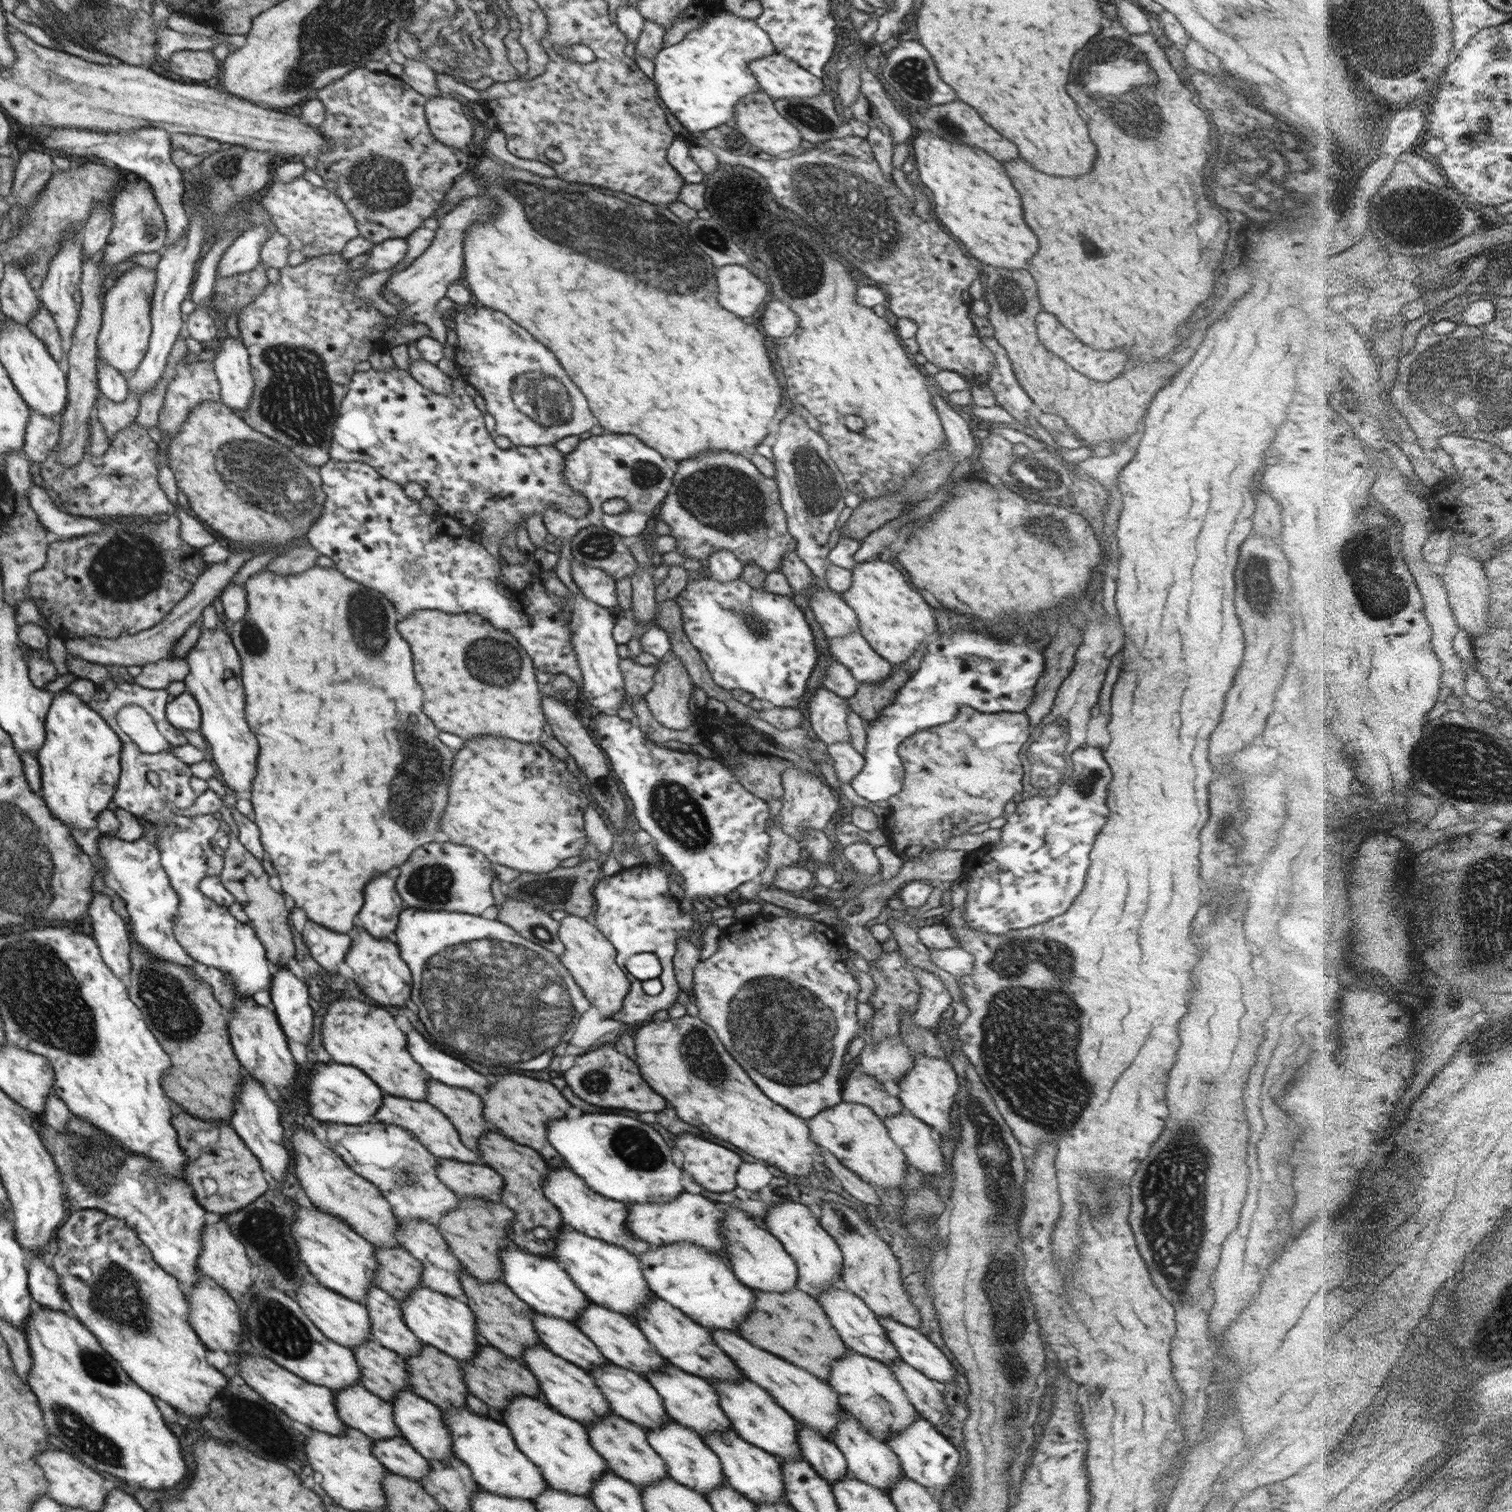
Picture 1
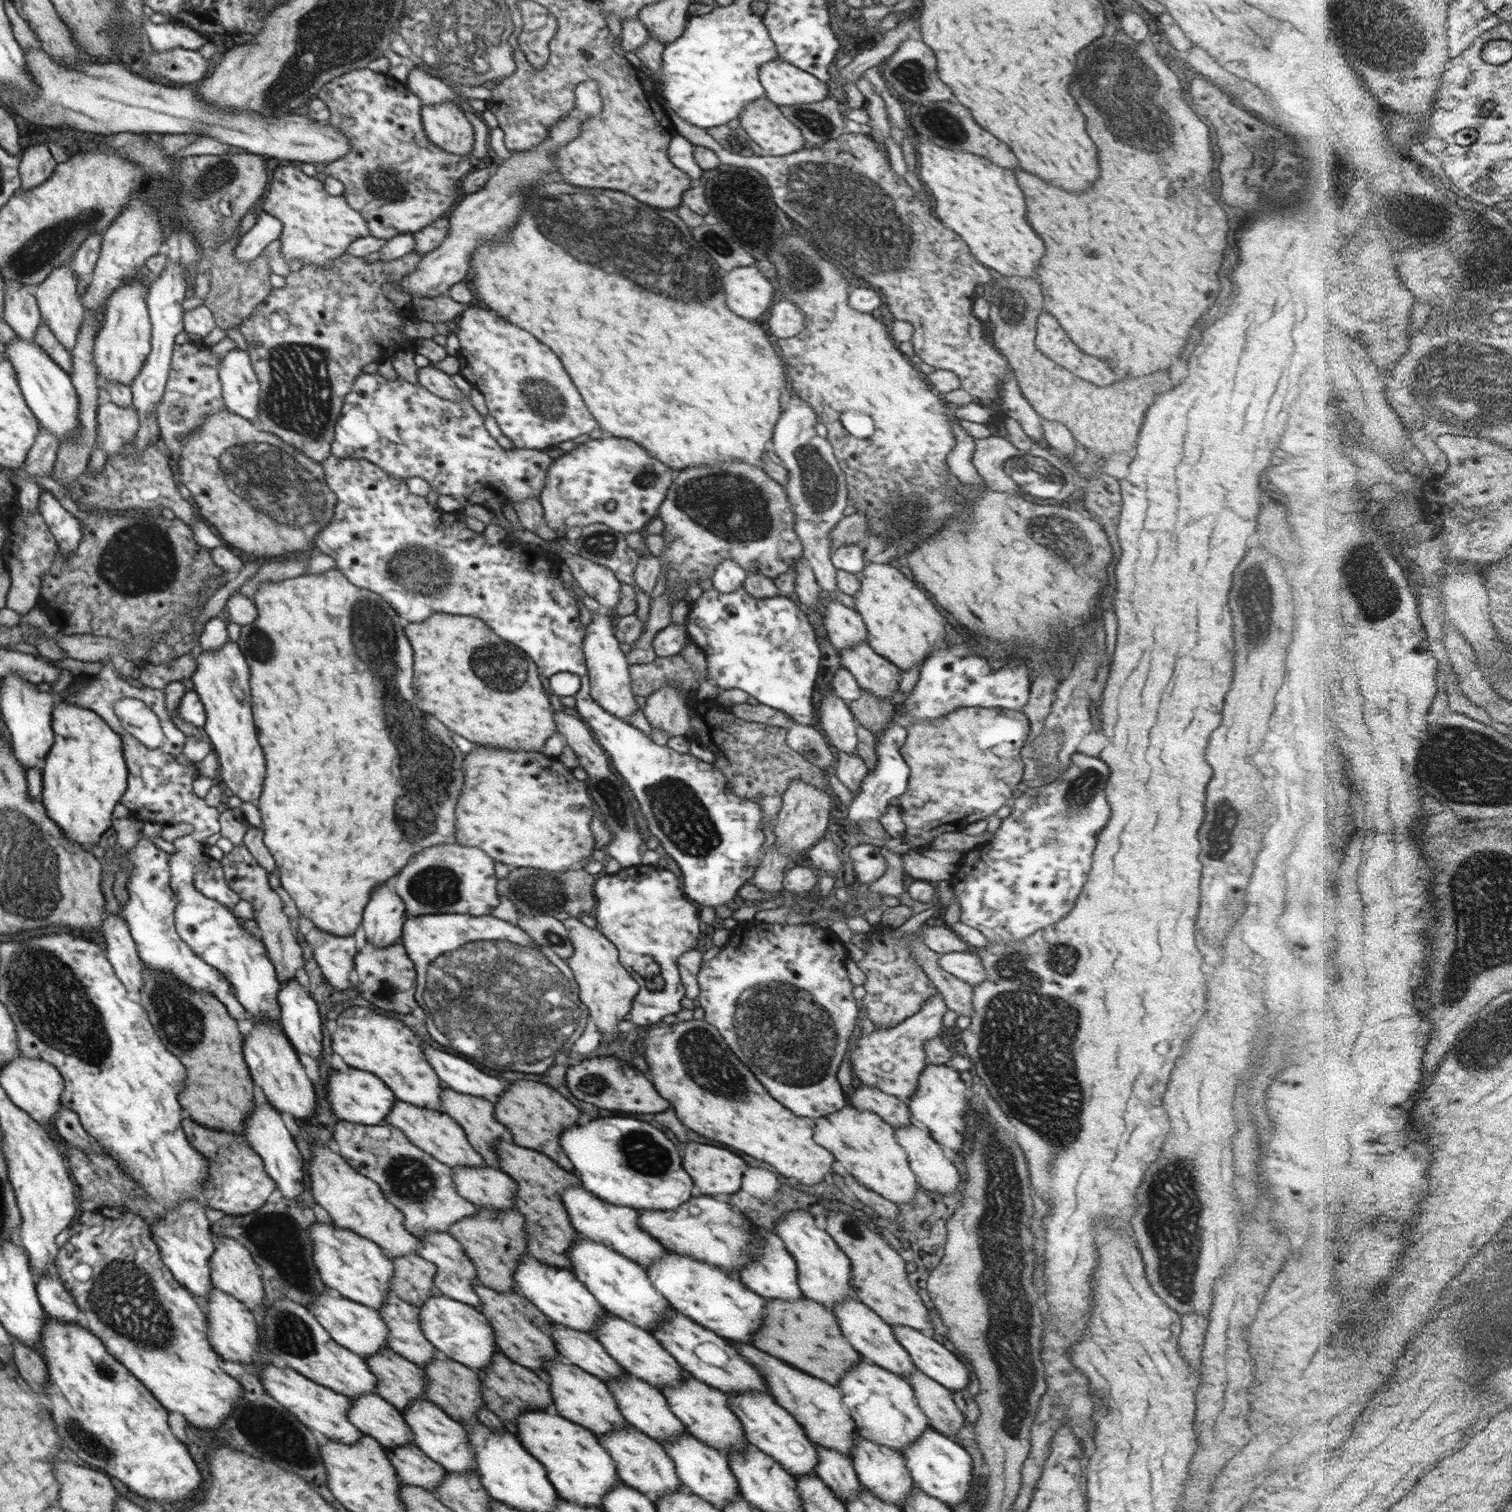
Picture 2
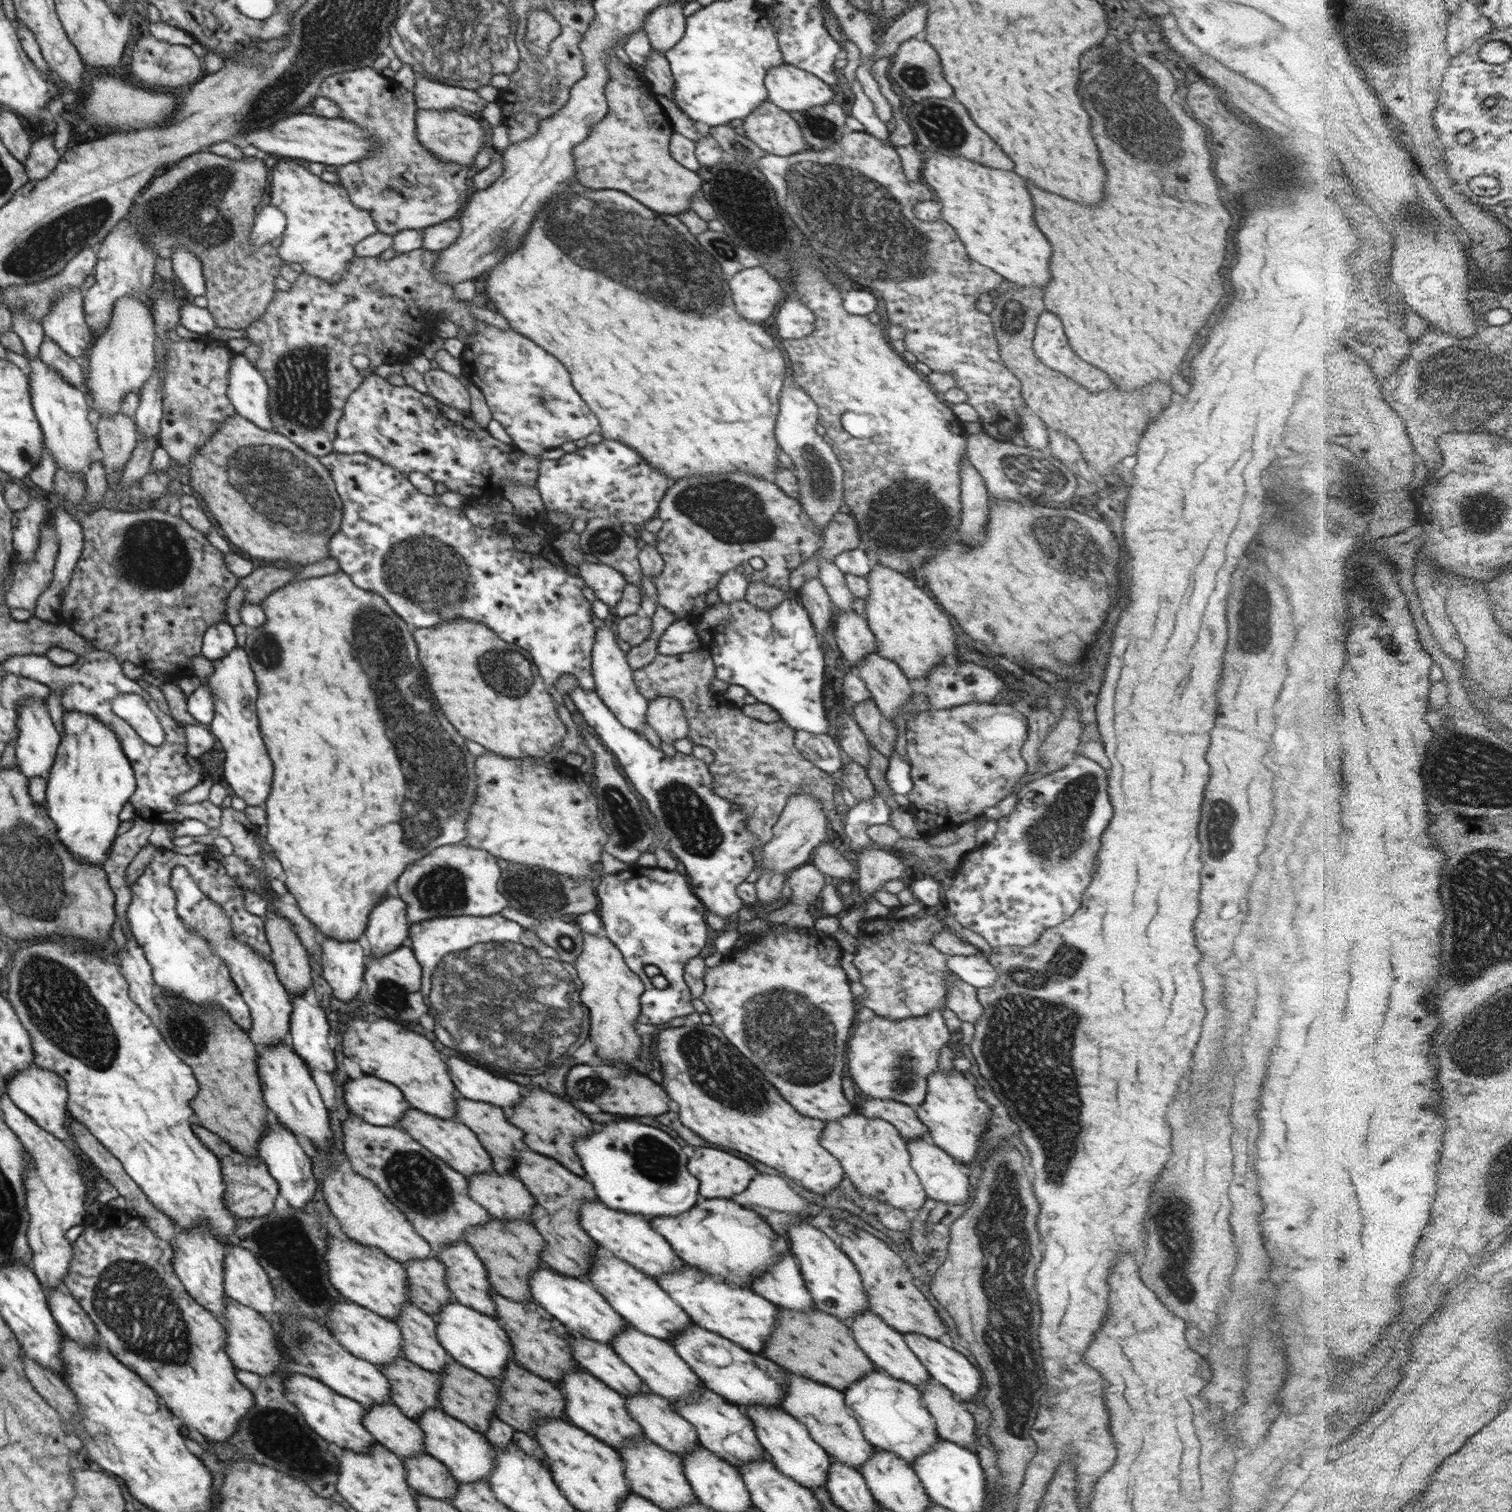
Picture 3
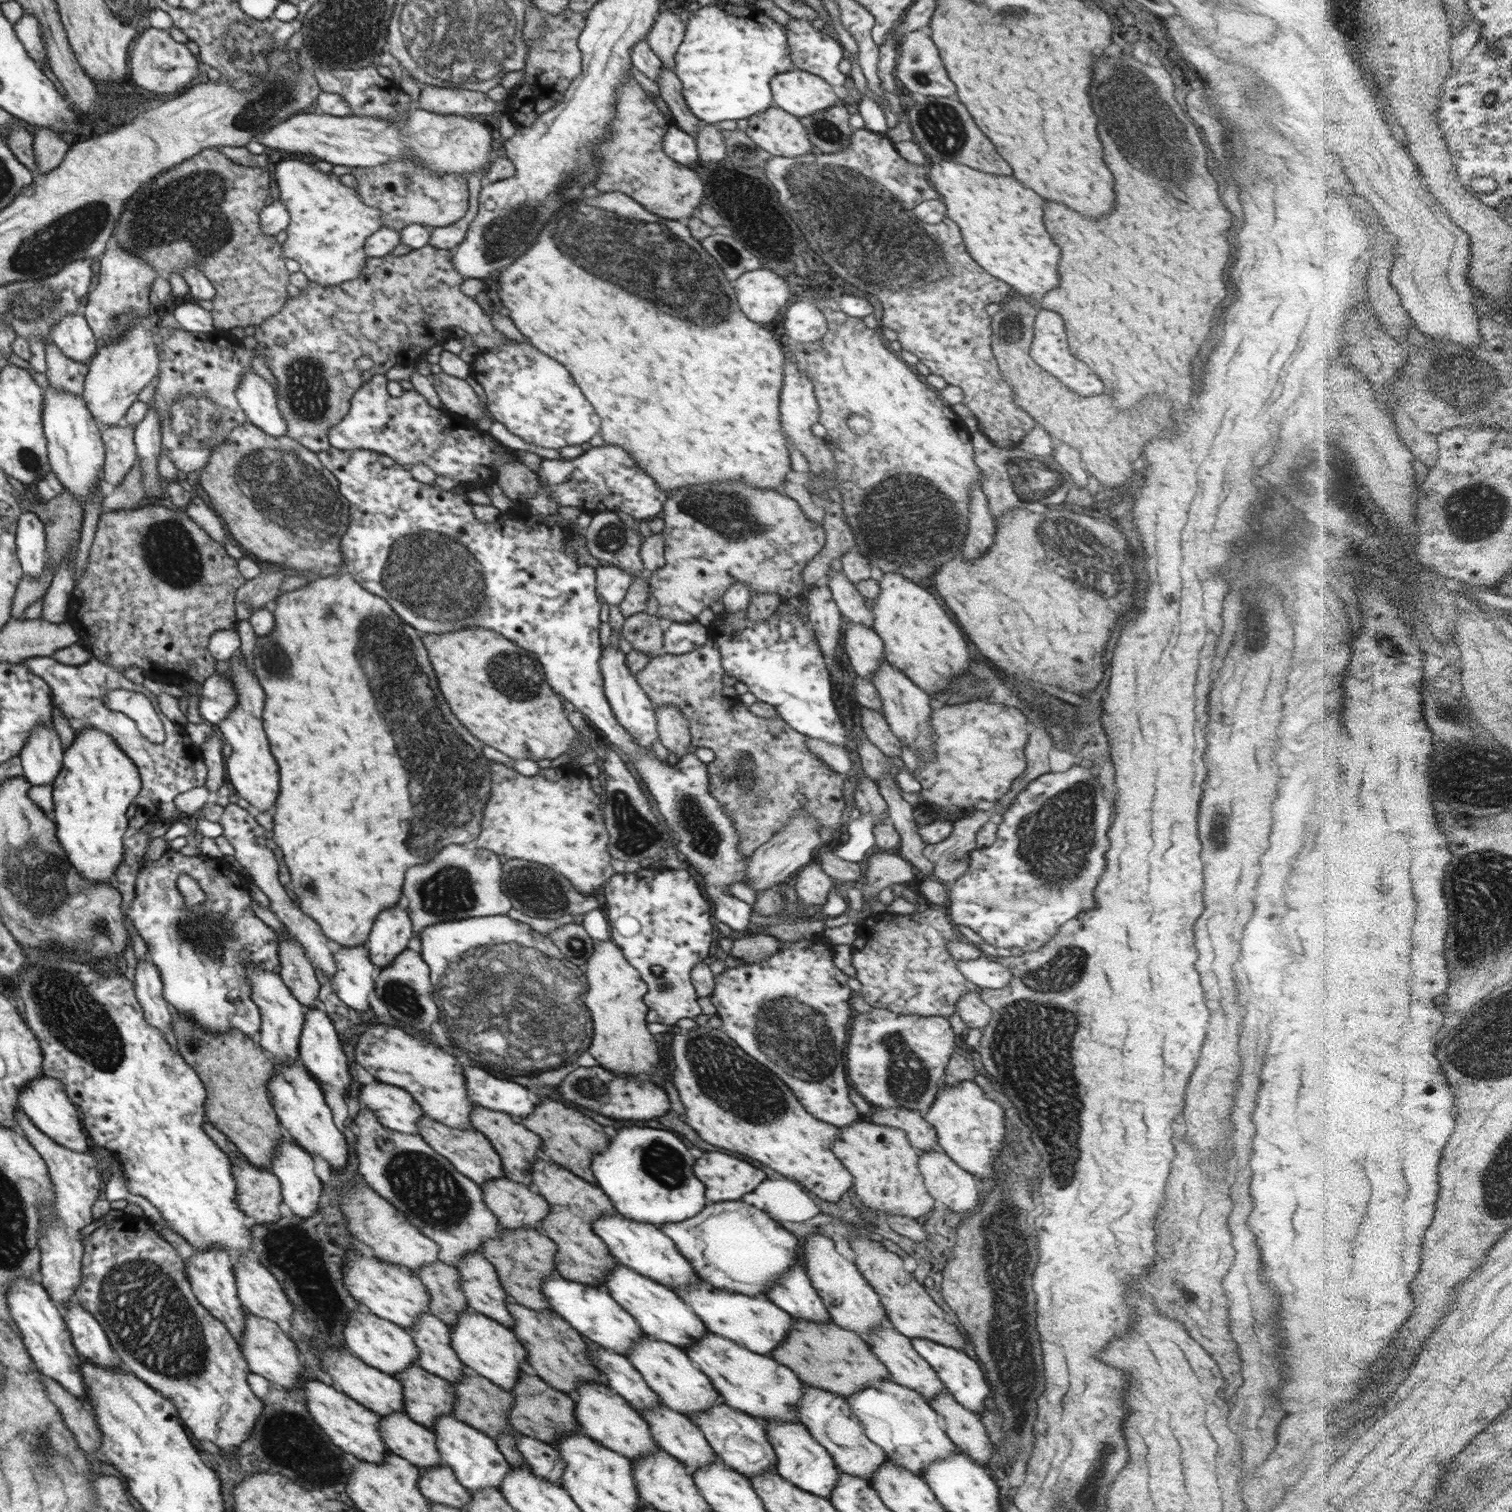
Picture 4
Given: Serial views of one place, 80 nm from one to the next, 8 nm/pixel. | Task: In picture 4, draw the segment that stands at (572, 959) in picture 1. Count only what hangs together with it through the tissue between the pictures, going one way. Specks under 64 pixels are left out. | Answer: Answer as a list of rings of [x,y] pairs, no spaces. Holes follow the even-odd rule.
[[[612,940],[594,941],[593,947],[590,958],[582,966],[588,981],[588,990],[583,998],[593,1020],[593,1037],[588,1051],[600,1061],[600,1066],[619,1077],[650,1080],[660,1063],[660,1055],[658,1041],[648,1031],[645,1019],[649,1011],[643,997],[647,984]]]

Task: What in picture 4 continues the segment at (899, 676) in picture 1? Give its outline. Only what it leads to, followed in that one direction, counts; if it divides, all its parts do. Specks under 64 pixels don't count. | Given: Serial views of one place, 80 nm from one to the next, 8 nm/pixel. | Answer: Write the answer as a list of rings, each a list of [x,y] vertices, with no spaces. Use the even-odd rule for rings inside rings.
[[[862,707],[860,718],[862,718],[862,729],[870,743],[880,749],[886,757],[898,761],[903,742],[892,733],[885,716],[877,710]]]

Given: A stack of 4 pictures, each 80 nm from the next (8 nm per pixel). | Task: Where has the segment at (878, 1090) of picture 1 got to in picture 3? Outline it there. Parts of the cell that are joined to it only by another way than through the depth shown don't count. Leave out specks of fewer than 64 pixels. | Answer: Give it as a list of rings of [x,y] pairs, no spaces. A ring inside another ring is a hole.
[[[866,1095],[857,1099],[856,1109],[861,1115],[887,1120],[899,1130],[905,1140],[926,1136],[928,1128],[918,1118],[915,1108],[897,1100],[879,1099]]]

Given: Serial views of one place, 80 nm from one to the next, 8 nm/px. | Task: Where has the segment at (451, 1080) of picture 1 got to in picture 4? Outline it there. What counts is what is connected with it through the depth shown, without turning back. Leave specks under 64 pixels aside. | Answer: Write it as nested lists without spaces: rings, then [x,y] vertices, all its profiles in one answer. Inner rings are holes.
[[[480,1067],[463,1068],[463,1075],[469,1099],[491,1111],[505,1112],[520,1120],[539,1103],[526,1087],[495,1077]]]

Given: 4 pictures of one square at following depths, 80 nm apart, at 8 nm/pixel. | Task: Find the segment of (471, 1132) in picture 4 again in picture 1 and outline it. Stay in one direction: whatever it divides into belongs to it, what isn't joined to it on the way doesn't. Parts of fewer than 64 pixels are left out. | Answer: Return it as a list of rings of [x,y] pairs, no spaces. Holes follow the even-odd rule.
[[[384,1094],[381,1107],[376,1111],[376,1121],[395,1124],[405,1128],[414,1135],[419,1143],[436,1158],[457,1160],[463,1163],[479,1163],[479,1155],[462,1144],[454,1125],[428,1101],[410,1100],[402,1097]]]

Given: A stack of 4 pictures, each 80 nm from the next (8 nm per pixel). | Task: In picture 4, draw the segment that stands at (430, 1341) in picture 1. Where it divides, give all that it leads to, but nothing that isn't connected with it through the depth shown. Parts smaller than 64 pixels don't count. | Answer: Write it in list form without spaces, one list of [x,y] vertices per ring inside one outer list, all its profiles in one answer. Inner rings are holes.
[[[468,1309],[462,1311],[457,1321],[449,1325],[449,1331],[452,1335],[452,1349],[465,1366],[508,1392],[517,1383],[518,1375],[530,1371],[528,1353],[513,1331],[482,1313]]]

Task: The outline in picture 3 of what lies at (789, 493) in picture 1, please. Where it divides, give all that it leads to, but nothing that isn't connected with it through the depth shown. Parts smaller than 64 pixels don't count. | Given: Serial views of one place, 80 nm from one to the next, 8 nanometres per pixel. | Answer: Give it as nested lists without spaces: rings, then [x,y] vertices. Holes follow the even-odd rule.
[[[788,374],[784,378],[784,388],[782,388],[782,396],[780,396],[780,414],[778,414],[775,437],[780,452],[784,452],[792,458],[794,469],[798,472],[799,497],[797,499],[802,510],[807,514],[807,518],[820,528],[820,531],[823,531],[845,500],[843,497],[843,468],[834,449],[825,441],[824,436],[816,433],[818,423],[818,405],[794,382],[794,376]],[[815,553],[813,559],[816,559],[816,563],[819,565],[817,578],[830,595],[831,603],[836,606],[837,610],[854,611],[851,604],[856,596],[850,592],[846,580],[844,580],[844,573],[826,557],[816,558]]]

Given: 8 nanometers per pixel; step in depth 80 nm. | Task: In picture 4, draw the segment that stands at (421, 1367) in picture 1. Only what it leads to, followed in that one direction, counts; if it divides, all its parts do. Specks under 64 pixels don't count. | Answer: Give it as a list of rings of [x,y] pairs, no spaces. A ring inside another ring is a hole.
[[[476,1372],[470,1375],[464,1373],[459,1381],[452,1383],[452,1385],[455,1392],[453,1417],[456,1420],[469,1424],[472,1428],[478,1429],[493,1439],[502,1433],[506,1433],[512,1435],[515,1440],[518,1432],[509,1424],[507,1419],[509,1417],[507,1412],[515,1401],[515,1397],[510,1392]]]

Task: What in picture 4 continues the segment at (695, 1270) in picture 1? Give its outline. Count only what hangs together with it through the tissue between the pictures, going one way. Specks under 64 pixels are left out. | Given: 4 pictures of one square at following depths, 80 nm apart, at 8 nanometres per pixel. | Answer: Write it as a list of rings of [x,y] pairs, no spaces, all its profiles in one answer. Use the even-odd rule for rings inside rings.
[[[703,1279],[698,1280],[698,1284],[672,1289],[694,1311],[694,1314],[700,1317],[710,1333],[742,1344],[744,1348],[750,1348],[750,1352],[758,1354],[772,1352],[790,1330],[791,1314],[782,1308],[778,1310],[778,1305],[764,1294],[755,1297],[746,1296],[712,1287]]]

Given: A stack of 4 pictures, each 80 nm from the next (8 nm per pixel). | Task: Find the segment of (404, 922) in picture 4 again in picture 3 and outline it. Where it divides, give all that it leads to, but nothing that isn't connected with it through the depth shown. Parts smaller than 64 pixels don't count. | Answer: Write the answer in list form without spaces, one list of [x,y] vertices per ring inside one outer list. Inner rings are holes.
[[[382,898],[367,917],[364,936],[372,956],[381,957],[406,945],[411,923],[407,919],[406,904],[400,898]]]

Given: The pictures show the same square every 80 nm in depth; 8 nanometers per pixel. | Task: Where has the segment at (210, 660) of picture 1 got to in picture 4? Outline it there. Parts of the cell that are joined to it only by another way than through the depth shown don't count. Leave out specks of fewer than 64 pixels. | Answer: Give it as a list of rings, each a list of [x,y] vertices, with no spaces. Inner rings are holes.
[[[234,655],[229,658],[229,663],[228,670],[223,674],[233,682],[239,701],[231,713],[217,725],[226,743],[232,747],[232,754],[225,760],[226,774],[228,774],[230,784],[238,793],[238,797],[248,801],[259,812],[264,812],[278,804],[276,798],[278,798],[278,790],[280,790],[278,764],[274,760],[274,756],[270,754],[270,746],[266,740],[268,737],[266,737],[262,718],[262,711],[265,708],[265,694],[255,674],[248,669],[244,655]]]

